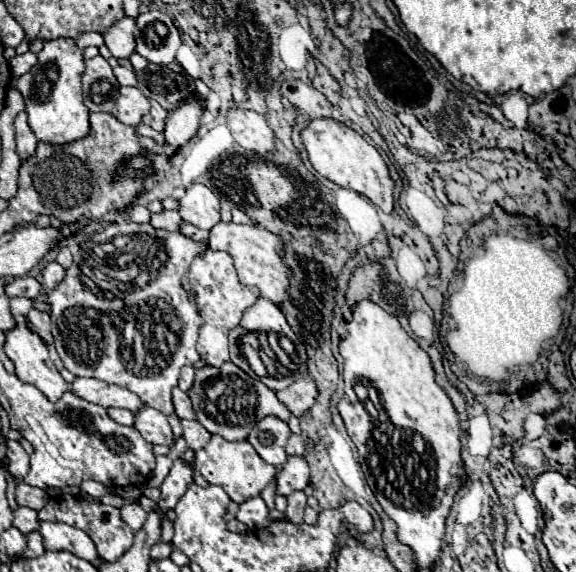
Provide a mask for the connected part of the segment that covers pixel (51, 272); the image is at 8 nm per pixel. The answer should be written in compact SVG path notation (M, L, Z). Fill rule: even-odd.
M51 262L51 264L45 266L45 270L43 270L43 286L45 286L45 288L49 288L49 290L57 288L57 284L59 284L63 278L65 278L65 270L63 270L57 262Z

